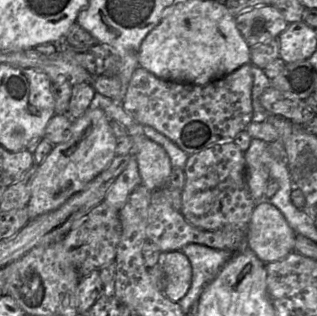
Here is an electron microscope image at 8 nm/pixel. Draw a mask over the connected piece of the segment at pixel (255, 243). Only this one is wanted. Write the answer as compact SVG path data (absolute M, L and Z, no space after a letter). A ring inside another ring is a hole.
M269 200L256 202L246 227L246 248L261 261L279 261L294 252L296 235Z

